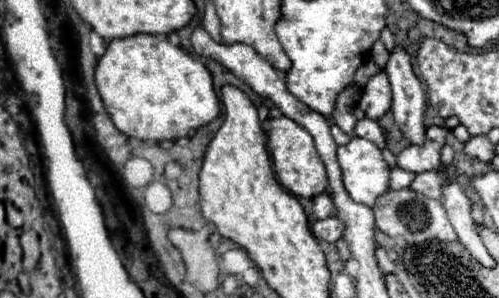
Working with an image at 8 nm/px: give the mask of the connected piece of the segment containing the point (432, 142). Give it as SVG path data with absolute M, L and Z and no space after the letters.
M429 126L427 140L423 146L407 146L397 154L397 168L407 172L427 172L439 168L441 164L441 146L445 144L447 128L443 126Z

